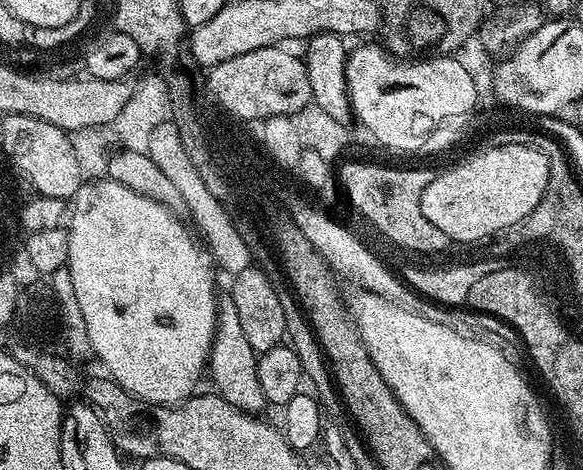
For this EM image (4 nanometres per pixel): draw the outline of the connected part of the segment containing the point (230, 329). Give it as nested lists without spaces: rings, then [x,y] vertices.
[[[221,292],[217,295],[217,323],[213,333],[213,343],[209,349],[207,378],[213,381],[212,389],[220,394],[235,408],[250,412],[261,412],[267,403],[263,396],[263,388],[259,388],[257,376],[258,351],[247,344],[247,335],[239,325],[239,316],[235,313],[235,300],[232,293]]]

